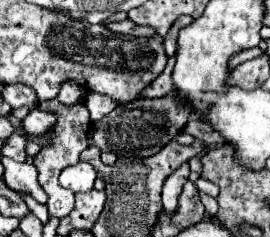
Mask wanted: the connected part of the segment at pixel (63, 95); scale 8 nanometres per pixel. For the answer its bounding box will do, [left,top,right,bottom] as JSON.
[58,82,82,106]

